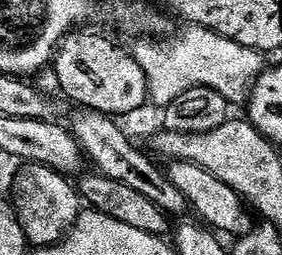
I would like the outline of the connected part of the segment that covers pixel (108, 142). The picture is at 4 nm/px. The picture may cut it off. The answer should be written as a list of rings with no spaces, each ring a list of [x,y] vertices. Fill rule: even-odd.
[[[78,108],[73,112],[75,114],[71,116],[70,122],[68,121],[68,129],[78,141],[81,153],[89,161],[90,158],[94,161],[93,169],[97,173],[108,176],[112,180],[120,180],[120,184],[128,184],[128,188],[136,188],[136,192],[148,196],[152,204],[156,204],[168,215],[177,216],[177,214],[187,212],[188,203],[184,192],[180,192],[180,188],[172,184],[169,173],[164,172],[163,167],[161,170],[153,162],[155,159],[145,149],[144,151],[137,150],[130,143],[129,136],[114,123],[117,121],[113,117],[85,108]]]

